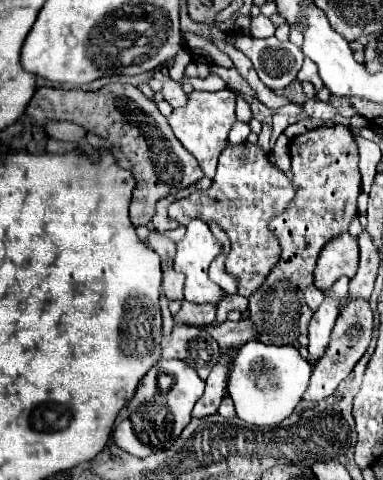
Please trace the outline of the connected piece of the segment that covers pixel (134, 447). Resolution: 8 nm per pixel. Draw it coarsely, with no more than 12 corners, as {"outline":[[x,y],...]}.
{"outline":[[131,419],[115,427],[113,441],[135,457],[147,457],[151,445],[135,433]]}

